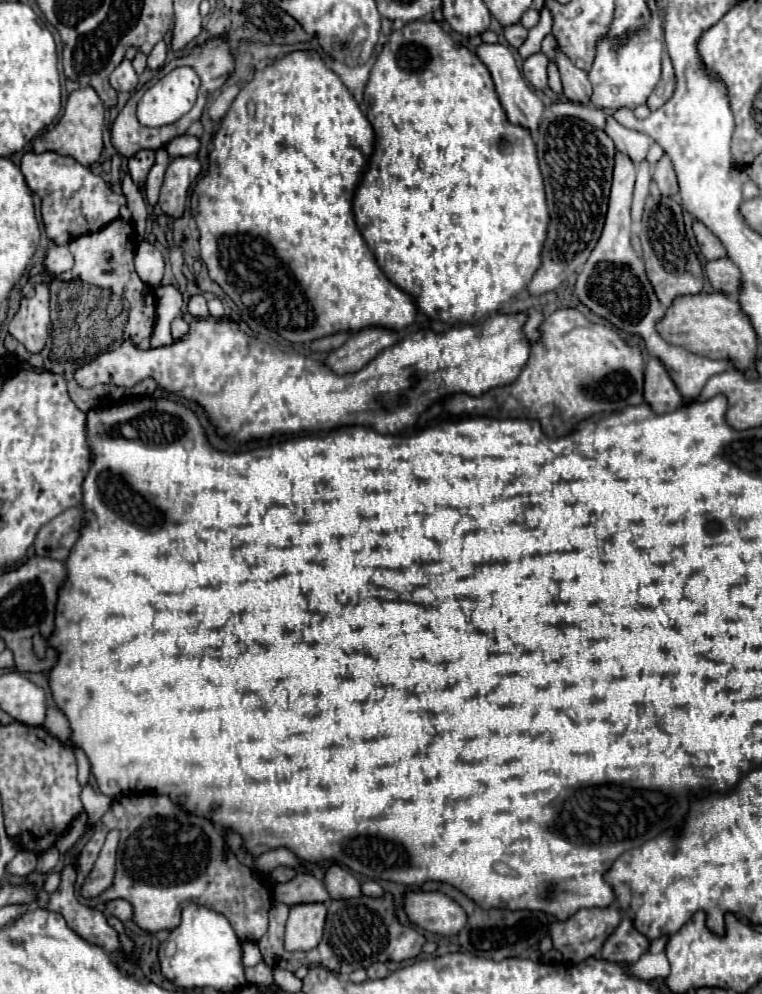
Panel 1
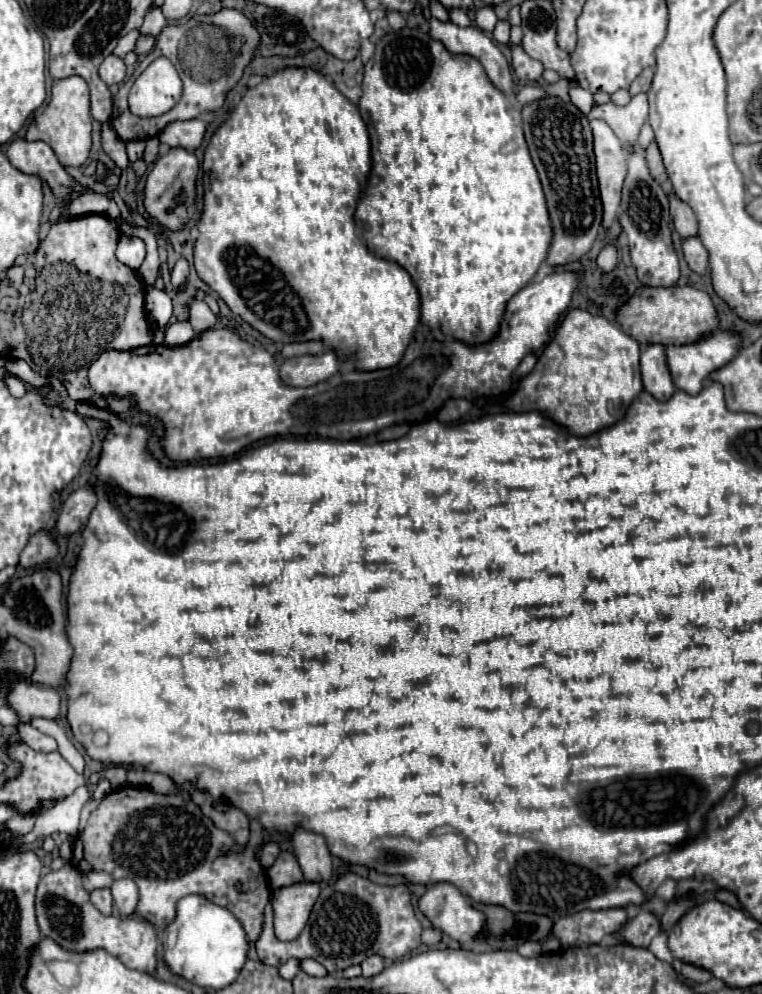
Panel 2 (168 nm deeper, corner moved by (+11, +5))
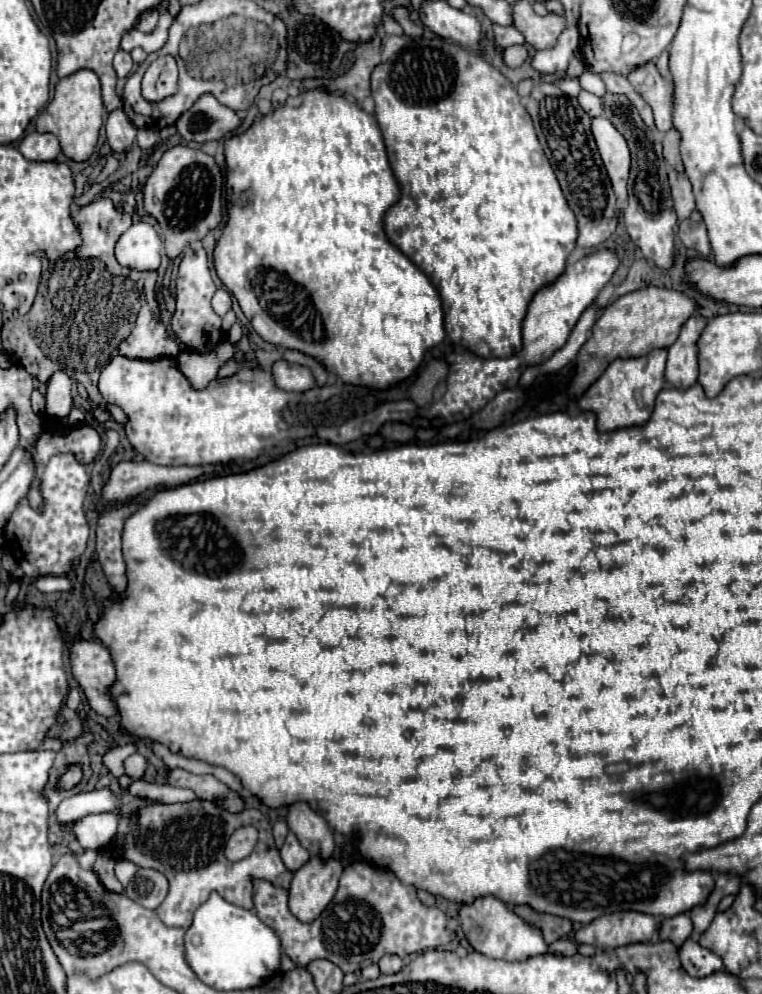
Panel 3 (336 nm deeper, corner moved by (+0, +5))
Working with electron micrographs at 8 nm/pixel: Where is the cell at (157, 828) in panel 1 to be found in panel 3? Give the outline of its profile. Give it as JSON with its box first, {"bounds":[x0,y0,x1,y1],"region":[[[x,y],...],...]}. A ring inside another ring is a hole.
{"bounds":[112,800,292,928],"region":[[[192,800],[178,804],[148,804],[138,808],[136,826],[124,834],[114,836],[112,858],[128,860],[138,868],[152,868],[164,874],[170,882],[170,890],[166,900],[156,908],[156,914],[166,926],[188,928],[194,916],[194,910],[208,898],[210,892],[222,894],[228,902],[242,906],[246,910],[254,910],[252,904],[252,878],[262,878],[272,882],[274,886],[288,888],[292,874],[286,870],[280,852],[274,846],[272,824],[260,810],[244,810],[242,814],[230,814],[214,802]],[[252,824],[258,828],[258,844],[254,852],[240,860],[228,862],[224,856],[224,846],[234,830],[240,826]]]}

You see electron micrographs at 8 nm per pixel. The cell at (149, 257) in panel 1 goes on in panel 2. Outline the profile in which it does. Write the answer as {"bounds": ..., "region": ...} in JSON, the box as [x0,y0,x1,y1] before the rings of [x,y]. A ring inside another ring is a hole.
{"bounds":[115,234,145,270],"region":[[[121,234],[115,256],[119,258],[119,262],[123,262],[125,266],[137,270],[141,266],[141,262],[145,260],[145,244],[141,238],[137,236],[127,236]]]}

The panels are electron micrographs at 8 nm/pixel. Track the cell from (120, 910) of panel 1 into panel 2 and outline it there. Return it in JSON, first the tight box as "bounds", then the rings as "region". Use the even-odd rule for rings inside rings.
{"bounds":[111,878,139,916],"region":[[[121,878],[111,884],[113,902],[121,916],[129,916],[135,912],[135,906],[139,902],[139,888],[131,878]]]}

